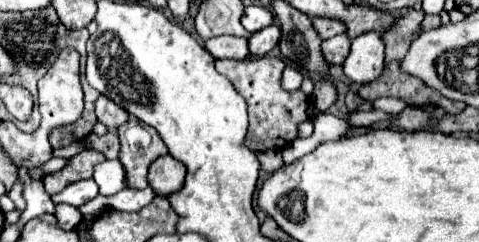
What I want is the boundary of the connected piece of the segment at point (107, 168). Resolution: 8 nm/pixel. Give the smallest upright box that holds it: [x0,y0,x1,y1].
[94,160,126,194]

